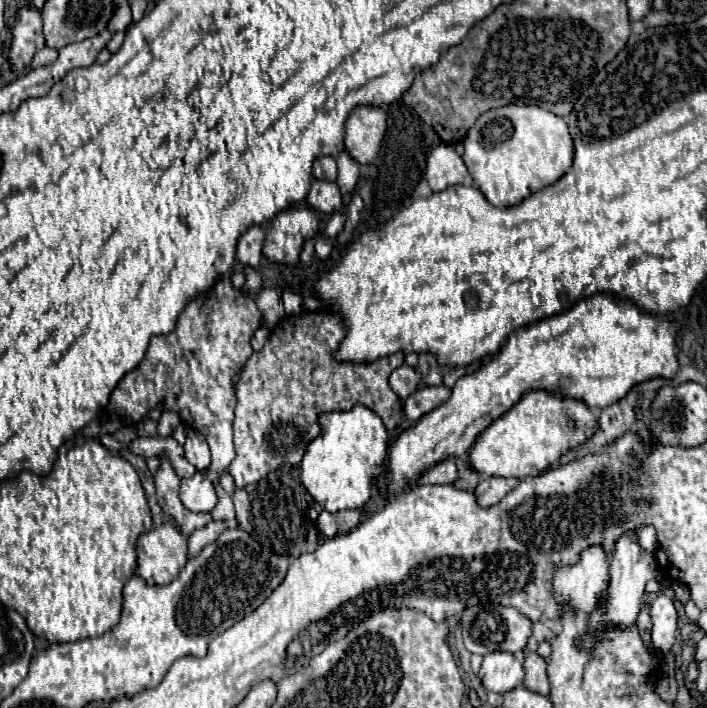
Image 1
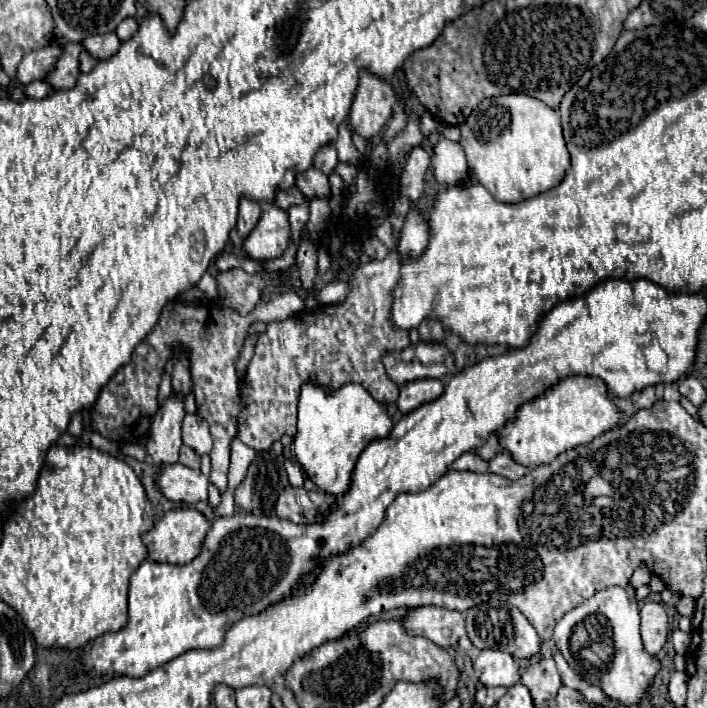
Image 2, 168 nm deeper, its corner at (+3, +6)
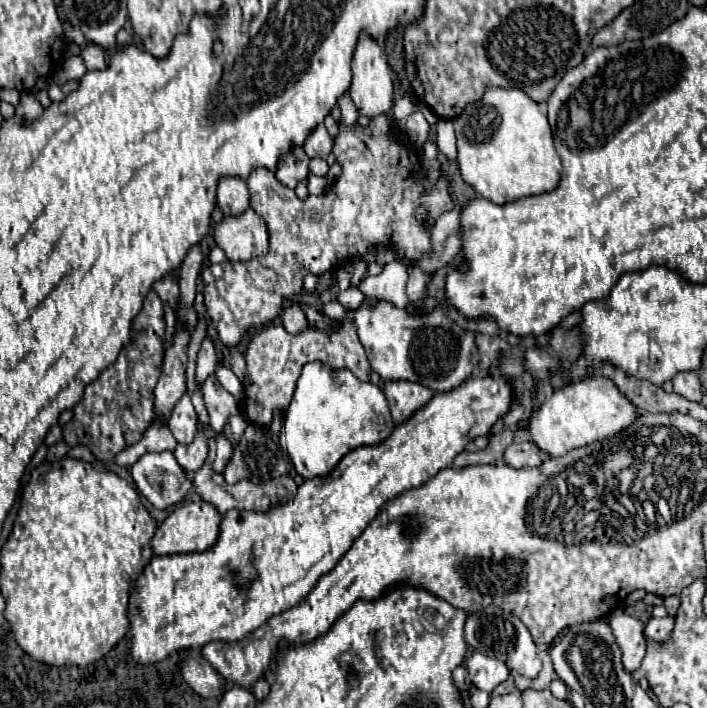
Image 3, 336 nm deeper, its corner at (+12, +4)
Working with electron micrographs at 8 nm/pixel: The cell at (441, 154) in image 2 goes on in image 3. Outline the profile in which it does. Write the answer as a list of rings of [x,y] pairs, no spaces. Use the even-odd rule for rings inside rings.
[[[438,120],[436,124],[438,128],[438,138],[436,144],[440,148],[440,152],[448,158],[448,160],[456,160],[456,136],[454,136],[454,126],[450,120]]]

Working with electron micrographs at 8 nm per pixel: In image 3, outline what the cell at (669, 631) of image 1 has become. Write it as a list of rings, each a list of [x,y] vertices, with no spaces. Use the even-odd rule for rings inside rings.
[[[616,608],[610,612],[610,628],[616,638],[616,644],[622,650],[622,664],[626,672],[634,672],[640,668],[644,658],[644,624],[624,614],[622,608]]]

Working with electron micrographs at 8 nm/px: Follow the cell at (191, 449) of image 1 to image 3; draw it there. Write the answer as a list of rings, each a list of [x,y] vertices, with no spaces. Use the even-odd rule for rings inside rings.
[[[184,394],[178,400],[178,404],[174,406],[174,410],[170,414],[170,420],[168,420],[168,426],[174,434],[174,438],[178,440],[178,444],[192,442],[192,438],[196,436],[196,422],[198,422],[198,416],[194,412],[190,396]]]

